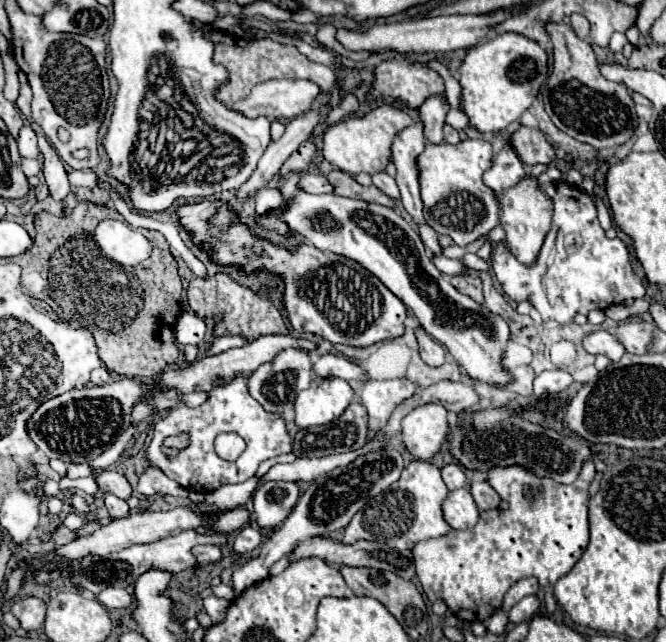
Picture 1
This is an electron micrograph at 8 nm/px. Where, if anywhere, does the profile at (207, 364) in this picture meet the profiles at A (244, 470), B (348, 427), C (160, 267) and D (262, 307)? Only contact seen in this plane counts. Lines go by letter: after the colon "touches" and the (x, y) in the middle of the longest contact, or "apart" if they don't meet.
A: touches (228, 382)
B: apart
C: touches (159, 374)
D: touches (266, 335)

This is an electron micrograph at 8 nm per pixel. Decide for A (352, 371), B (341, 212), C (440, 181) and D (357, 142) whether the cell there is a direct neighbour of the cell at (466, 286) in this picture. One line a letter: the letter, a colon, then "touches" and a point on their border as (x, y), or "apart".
A: apart
B: touches (463, 293)
C: apart
D: apart

